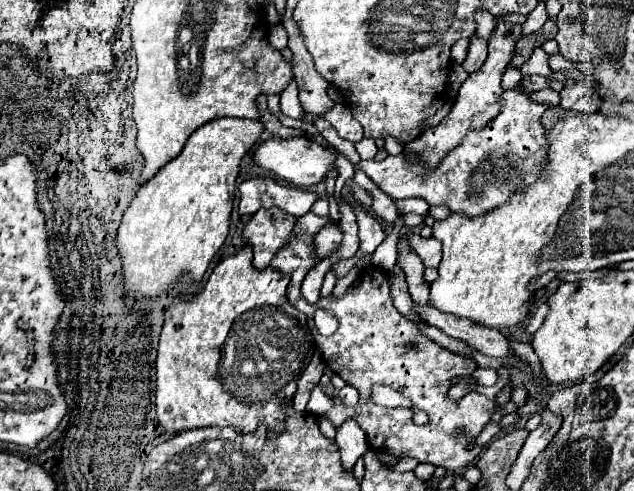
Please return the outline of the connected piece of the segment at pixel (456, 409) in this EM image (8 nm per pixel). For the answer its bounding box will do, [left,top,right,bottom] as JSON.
[272,211,494,471]

